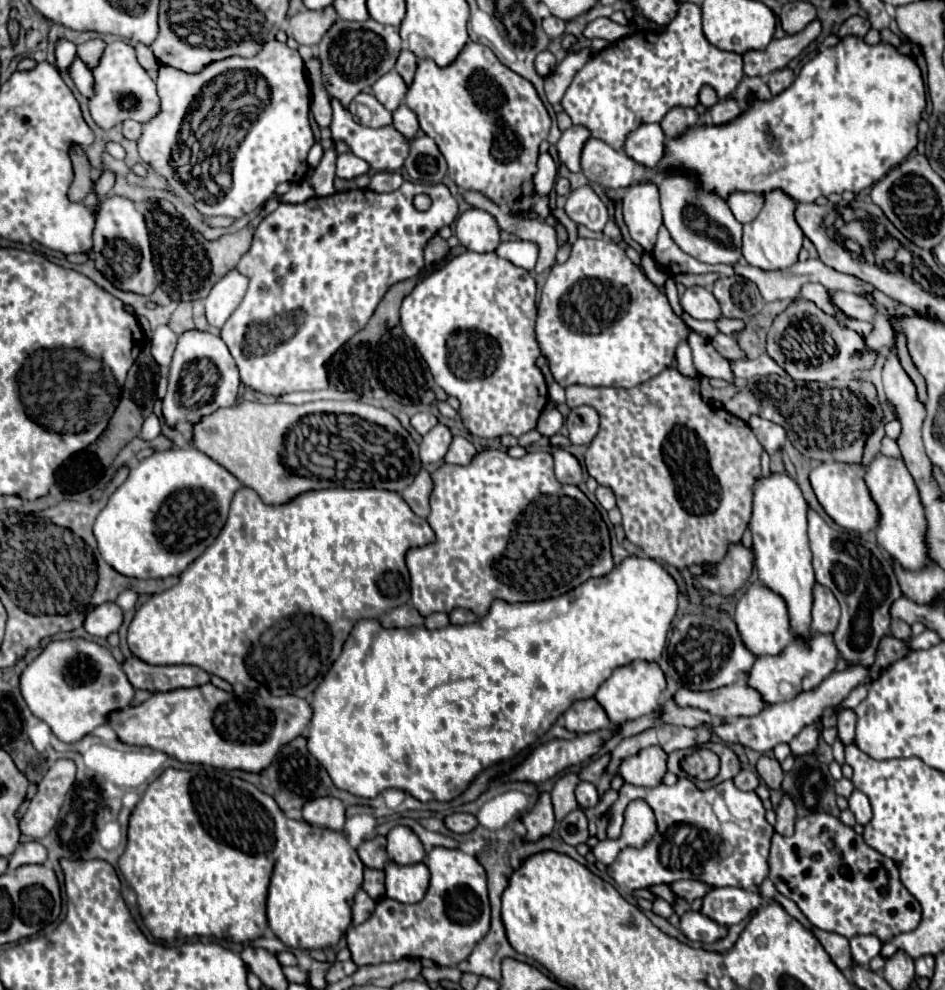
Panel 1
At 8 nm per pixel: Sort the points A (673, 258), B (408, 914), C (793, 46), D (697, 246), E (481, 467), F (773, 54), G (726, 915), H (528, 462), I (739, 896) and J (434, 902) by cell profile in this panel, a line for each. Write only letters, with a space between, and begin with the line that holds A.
A
B J
C F
D
E H
G I

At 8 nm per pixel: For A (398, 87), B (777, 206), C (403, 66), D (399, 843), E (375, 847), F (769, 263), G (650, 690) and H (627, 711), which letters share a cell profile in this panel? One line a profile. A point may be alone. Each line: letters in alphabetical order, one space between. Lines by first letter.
A
B F
C
D
E
G H

